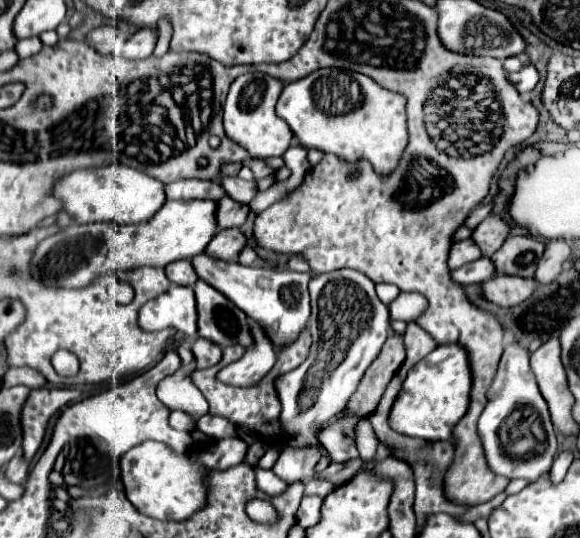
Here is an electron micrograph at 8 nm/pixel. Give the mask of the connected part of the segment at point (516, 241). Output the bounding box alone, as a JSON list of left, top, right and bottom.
[491,237,545,279]

